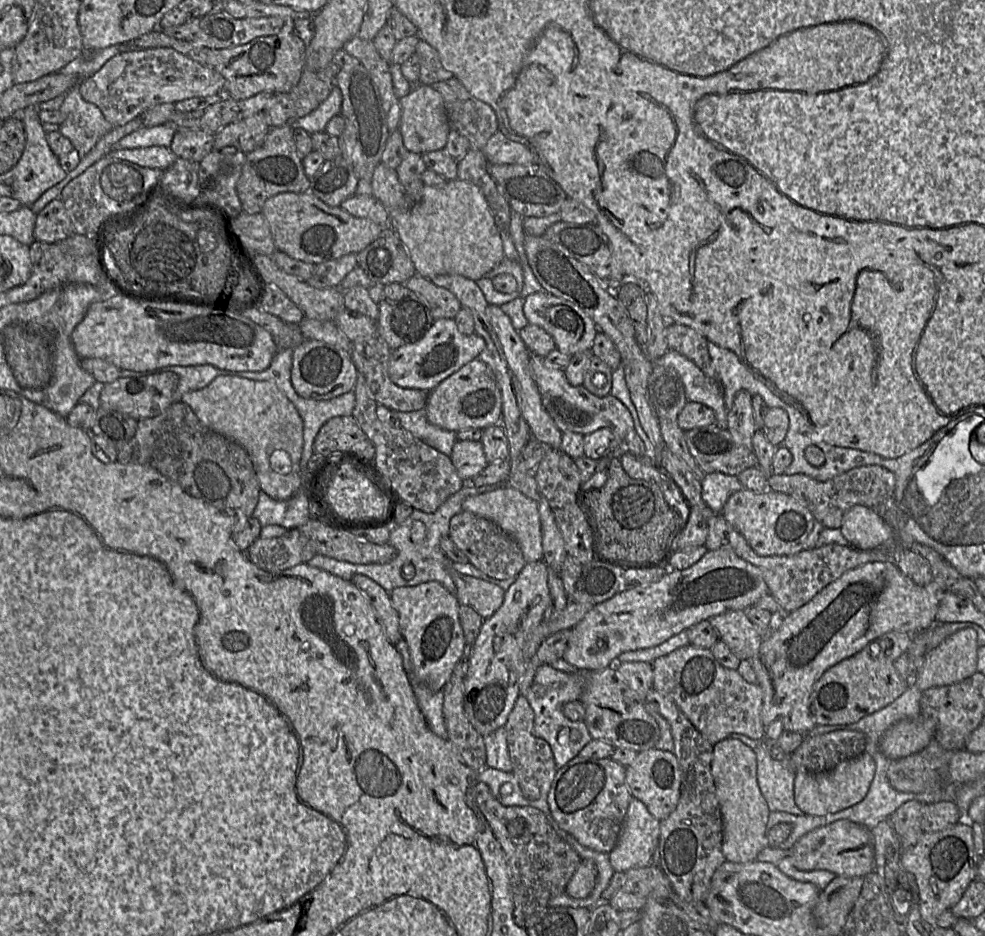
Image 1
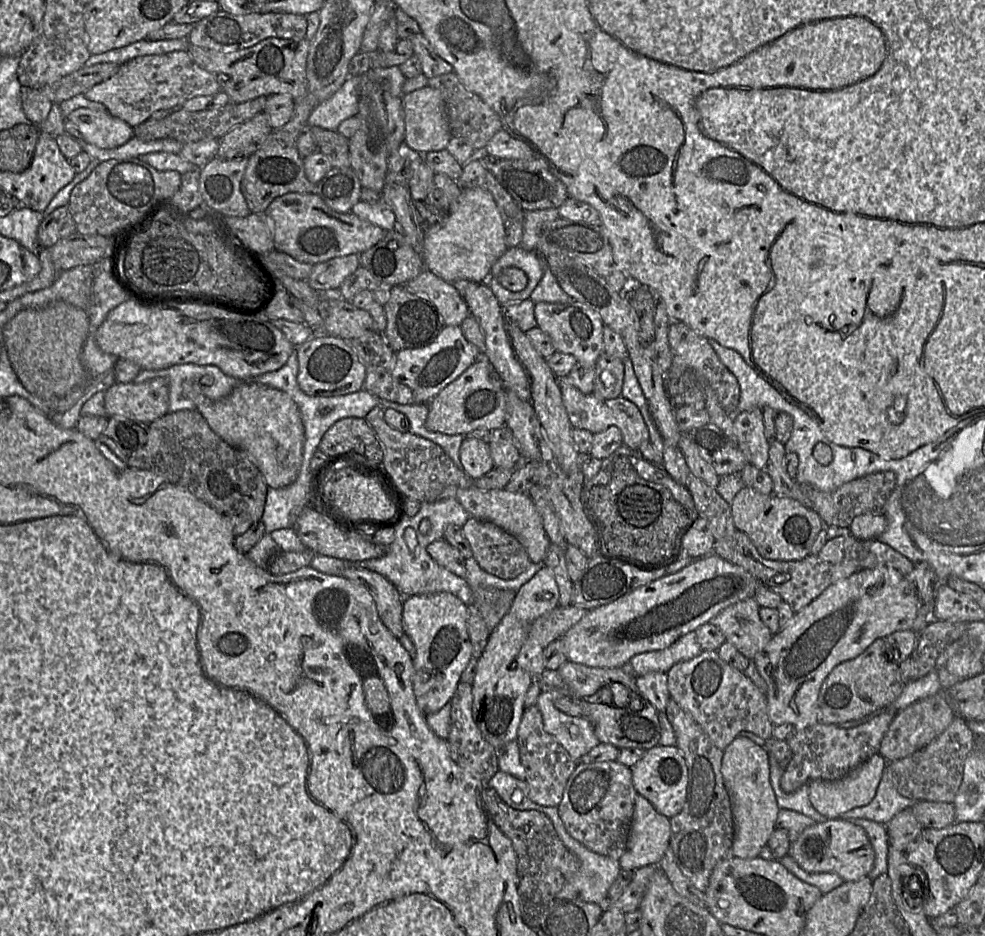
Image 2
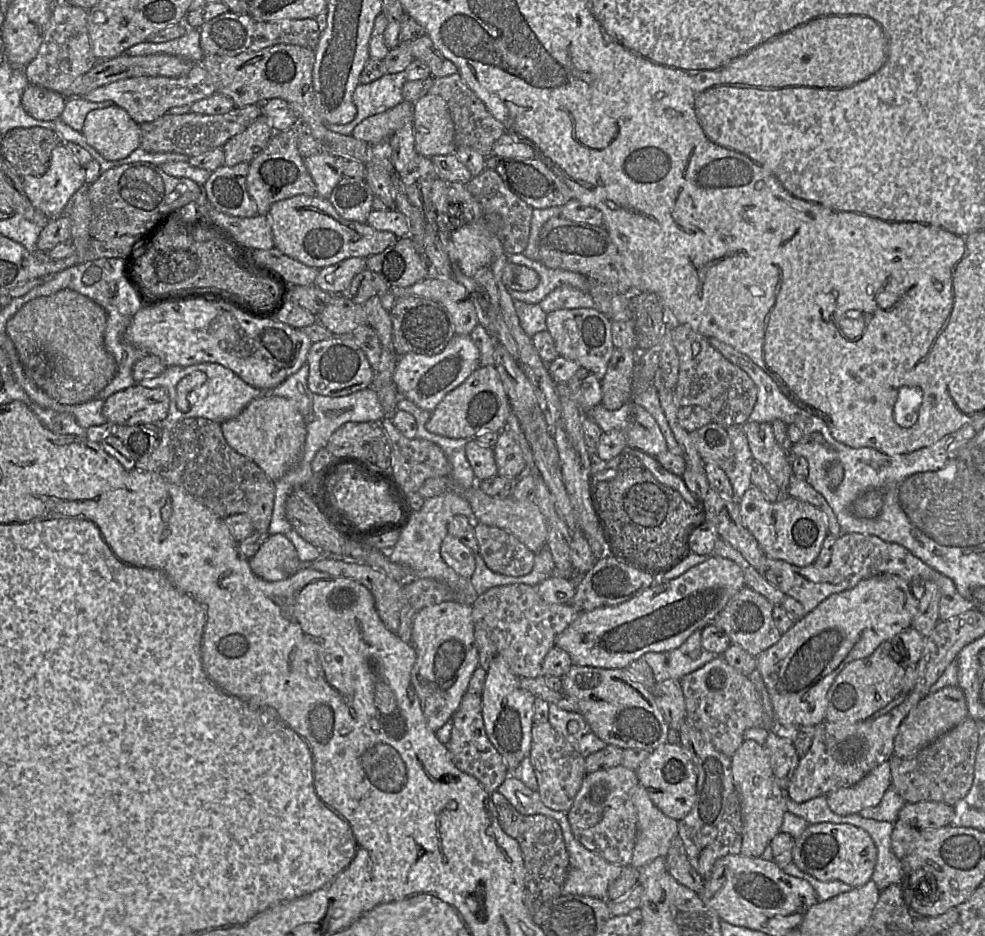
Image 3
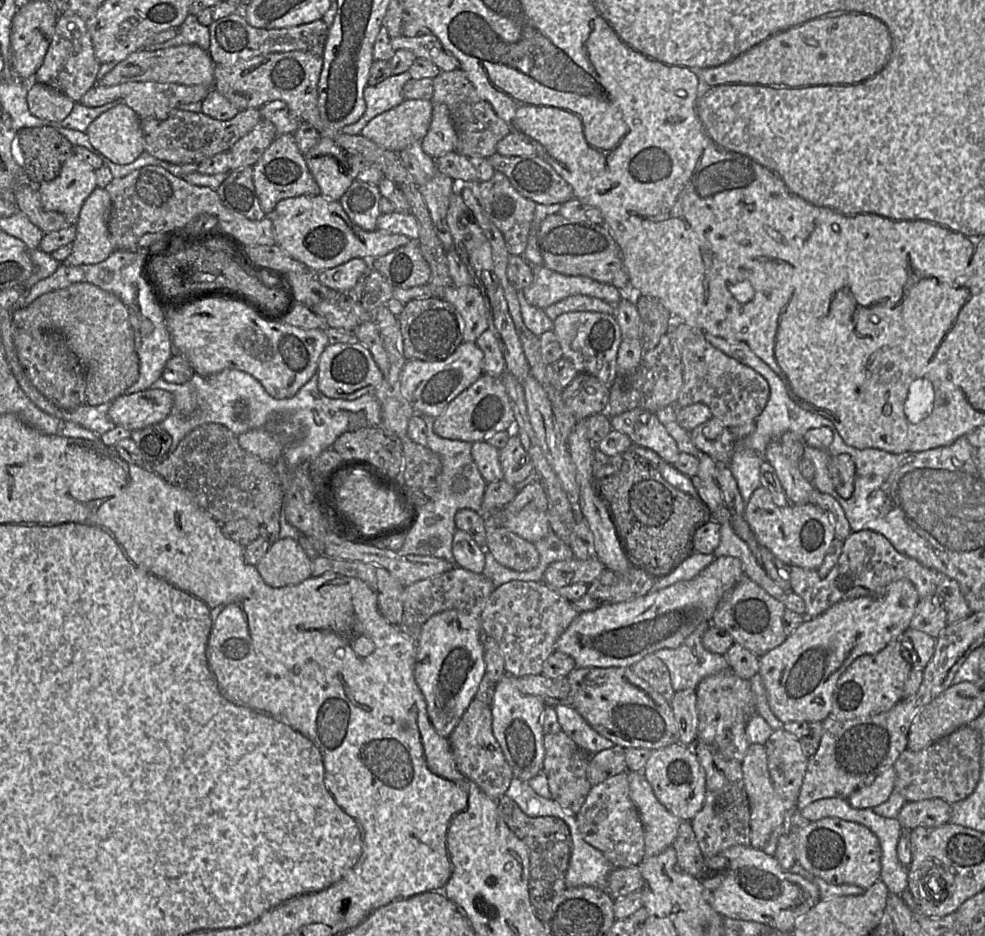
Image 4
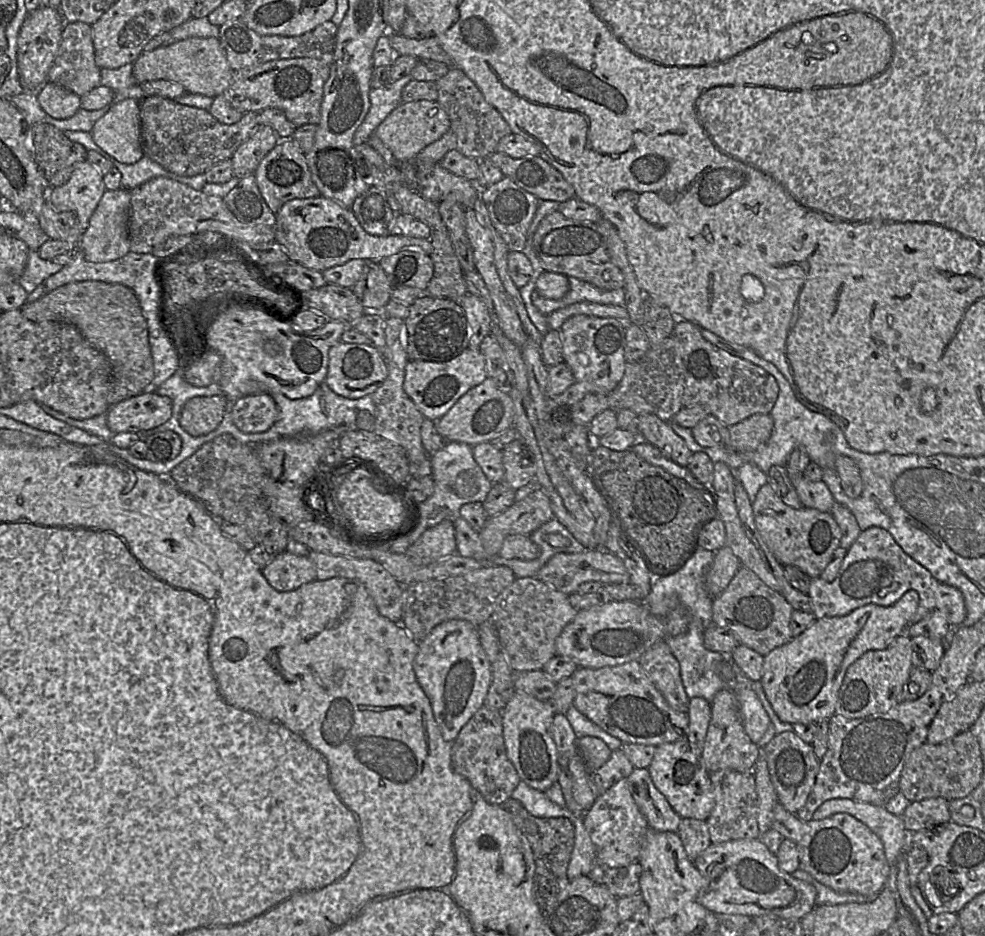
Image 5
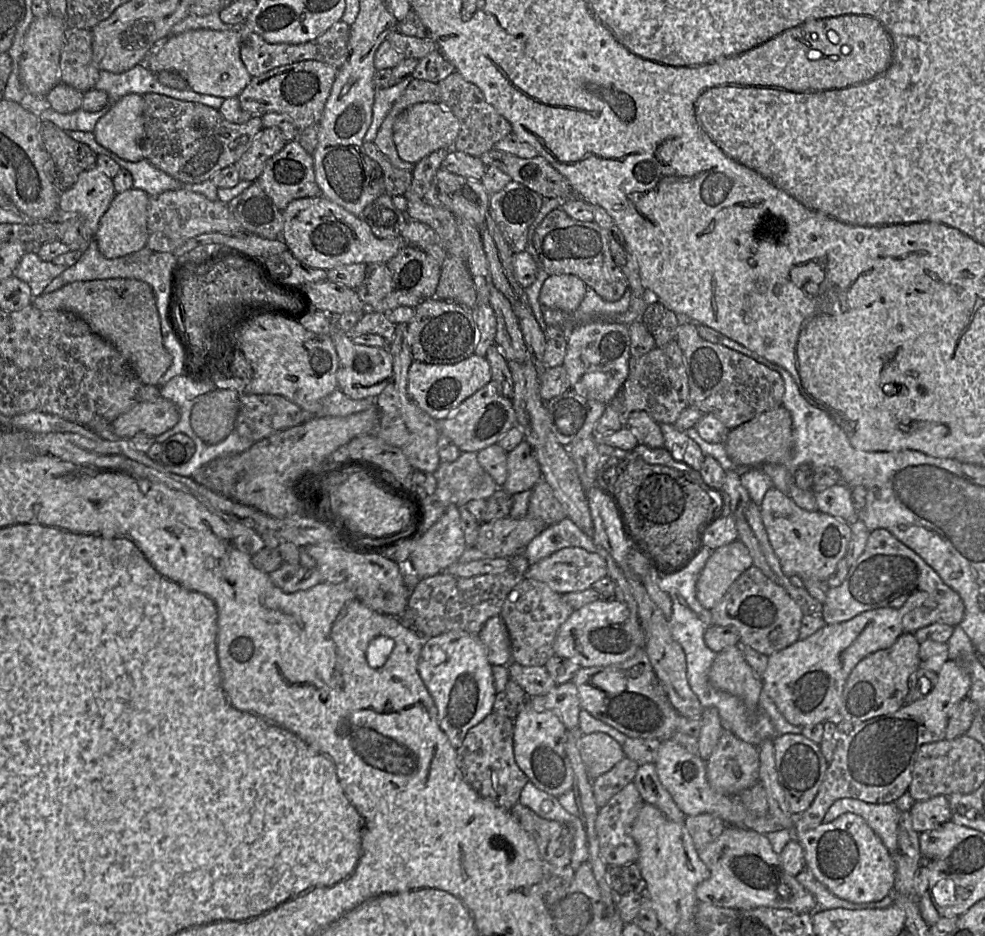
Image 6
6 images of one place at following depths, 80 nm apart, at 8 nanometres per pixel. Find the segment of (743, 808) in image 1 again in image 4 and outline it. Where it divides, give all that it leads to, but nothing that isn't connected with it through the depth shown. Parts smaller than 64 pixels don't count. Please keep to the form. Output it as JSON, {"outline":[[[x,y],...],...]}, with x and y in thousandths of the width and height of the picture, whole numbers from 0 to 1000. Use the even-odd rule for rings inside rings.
{"outline":[[[761,795],[751,815],[754,825],[755,841],[761,861],[760,904],[765,907],[775,907],[782,893],[786,889],[790,889],[794,886],[799,864],[783,834],[776,796]]]}

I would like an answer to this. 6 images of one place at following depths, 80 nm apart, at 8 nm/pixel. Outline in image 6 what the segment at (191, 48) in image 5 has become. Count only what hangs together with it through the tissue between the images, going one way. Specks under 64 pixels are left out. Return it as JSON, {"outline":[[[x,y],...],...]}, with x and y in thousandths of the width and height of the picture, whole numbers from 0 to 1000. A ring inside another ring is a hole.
{"outline":[[[239,30],[229,33],[192,32],[172,38],[160,58],[146,68],[157,79],[166,75],[178,76],[190,87],[193,96],[226,106],[241,104],[256,84],[245,64]]]}

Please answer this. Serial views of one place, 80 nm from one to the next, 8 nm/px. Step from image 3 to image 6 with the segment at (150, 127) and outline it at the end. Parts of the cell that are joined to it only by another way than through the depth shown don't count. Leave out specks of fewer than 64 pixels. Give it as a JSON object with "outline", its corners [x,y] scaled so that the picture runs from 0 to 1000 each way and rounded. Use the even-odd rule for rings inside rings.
{"outline":[[[151,99],[145,103],[146,147],[145,168],[156,178],[189,197],[205,196],[234,176],[239,176],[255,156],[257,150],[267,138],[265,124],[256,125],[247,132],[231,130],[222,120],[212,113],[179,107],[166,101]]]}

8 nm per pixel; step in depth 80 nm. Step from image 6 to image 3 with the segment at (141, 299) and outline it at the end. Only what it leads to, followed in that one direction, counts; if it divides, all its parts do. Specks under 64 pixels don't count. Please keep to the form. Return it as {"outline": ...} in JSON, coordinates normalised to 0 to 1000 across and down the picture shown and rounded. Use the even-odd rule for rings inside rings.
{"outline":[[[62,310],[20,329],[7,343],[6,356],[24,392],[28,384],[37,377],[44,377],[53,387],[55,394],[52,402],[38,405],[36,410],[57,428],[77,433],[96,426],[119,399],[119,389],[106,369],[108,344],[109,335],[101,325],[77,311]]]}

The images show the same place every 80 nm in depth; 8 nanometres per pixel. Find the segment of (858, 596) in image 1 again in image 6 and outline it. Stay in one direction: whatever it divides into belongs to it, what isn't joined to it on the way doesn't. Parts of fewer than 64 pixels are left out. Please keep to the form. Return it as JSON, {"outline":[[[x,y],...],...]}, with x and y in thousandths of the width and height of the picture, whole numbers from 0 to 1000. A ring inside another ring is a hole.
{"outline":[[[932,632],[914,650],[891,650],[858,665],[839,667],[818,683],[784,699],[773,722],[775,737],[804,775],[817,777],[852,767],[857,732],[866,714],[882,699],[905,691],[918,676],[917,659],[940,639],[940,634]]]}

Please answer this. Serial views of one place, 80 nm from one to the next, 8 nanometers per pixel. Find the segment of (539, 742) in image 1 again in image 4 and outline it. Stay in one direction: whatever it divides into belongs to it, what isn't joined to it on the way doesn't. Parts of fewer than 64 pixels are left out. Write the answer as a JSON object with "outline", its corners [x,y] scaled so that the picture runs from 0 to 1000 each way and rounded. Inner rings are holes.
{"outline":[[[574,783],[552,784],[553,810],[550,826],[555,830],[559,854],[573,865],[586,870],[600,843],[596,831],[598,809]]]}

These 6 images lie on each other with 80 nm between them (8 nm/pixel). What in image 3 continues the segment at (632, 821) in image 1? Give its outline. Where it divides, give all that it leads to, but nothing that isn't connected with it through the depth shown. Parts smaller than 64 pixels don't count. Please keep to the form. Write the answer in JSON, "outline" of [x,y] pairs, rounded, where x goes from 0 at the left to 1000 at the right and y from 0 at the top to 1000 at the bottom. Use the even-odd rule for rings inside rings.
{"outline":[[[648,837],[642,850],[647,870],[647,892],[640,925],[650,928],[668,916],[675,916],[688,891],[688,877],[671,868],[661,856],[656,843]]]}

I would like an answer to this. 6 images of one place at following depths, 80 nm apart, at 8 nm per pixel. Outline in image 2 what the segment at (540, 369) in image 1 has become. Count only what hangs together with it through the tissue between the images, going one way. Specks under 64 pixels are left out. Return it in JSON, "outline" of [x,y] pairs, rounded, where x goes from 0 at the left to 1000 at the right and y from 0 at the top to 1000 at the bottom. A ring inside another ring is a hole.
{"outline":[[[565,403],[565,408],[582,457],[594,458],[605,464],[624,455],[631,463],[632,475],[642,481],[647,481],[653,471],[660,470],[660,462],[655,448],[649,436],[641,428],[630,423],[624,426],[612,427],[603,421],[592,421],[578,409],[575,403]]]}

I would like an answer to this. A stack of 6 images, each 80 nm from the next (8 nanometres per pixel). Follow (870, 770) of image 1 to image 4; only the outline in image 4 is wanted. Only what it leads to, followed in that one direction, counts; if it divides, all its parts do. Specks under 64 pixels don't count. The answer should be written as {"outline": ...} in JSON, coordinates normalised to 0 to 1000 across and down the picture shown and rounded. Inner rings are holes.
{"outline":[[[907,821],[898,823],[882,840],[866,848],[860,856],[870,864],[887,863],[897,858],[909,843],[909,824]]]}

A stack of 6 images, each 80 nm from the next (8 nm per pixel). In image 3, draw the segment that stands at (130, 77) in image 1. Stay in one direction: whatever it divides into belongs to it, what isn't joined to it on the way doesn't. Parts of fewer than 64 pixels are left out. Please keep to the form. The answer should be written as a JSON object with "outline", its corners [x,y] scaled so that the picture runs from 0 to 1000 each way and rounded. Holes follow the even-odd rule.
{"outline":[[[198,67],[193,77],[185,82],[143,81],[120,85],[93,96],[85,101],[85,105],[91,109],[113,108],[117,113],[126,116],[141,134],[160,127],[174,115],[193,113],[217,99],[219,93],[215,82],[204,67]]]}

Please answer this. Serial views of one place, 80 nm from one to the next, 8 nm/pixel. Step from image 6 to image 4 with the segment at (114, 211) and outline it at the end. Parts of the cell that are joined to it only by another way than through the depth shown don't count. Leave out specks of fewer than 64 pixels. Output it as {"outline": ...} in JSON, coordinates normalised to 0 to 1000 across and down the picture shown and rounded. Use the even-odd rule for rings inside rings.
{"outline":[[[98,200],[84,217],[76,240],[74,267],[63,280],[65,283],[98,282],[117,268],[109,243],[112,225],[111,206],[106,201]]]}

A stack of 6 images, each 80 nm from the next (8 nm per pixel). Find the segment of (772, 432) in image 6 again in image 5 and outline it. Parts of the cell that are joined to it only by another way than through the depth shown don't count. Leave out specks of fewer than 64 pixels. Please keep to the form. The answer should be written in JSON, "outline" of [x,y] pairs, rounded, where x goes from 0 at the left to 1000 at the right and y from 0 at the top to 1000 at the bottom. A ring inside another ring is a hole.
{"outline":[[[766,442],[740,455],[739,476],[747,482],[765,482],[783,467],[786,450],[782,442]]]}

